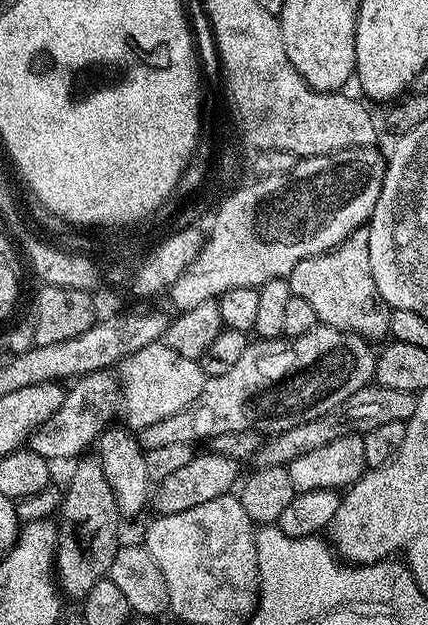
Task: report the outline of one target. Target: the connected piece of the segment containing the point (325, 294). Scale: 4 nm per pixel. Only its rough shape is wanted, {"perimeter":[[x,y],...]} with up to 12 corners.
{"perimeter":[[369,229],[297,261],[291,293],[319,323],[386,340],[392,308],[369,269]]}

